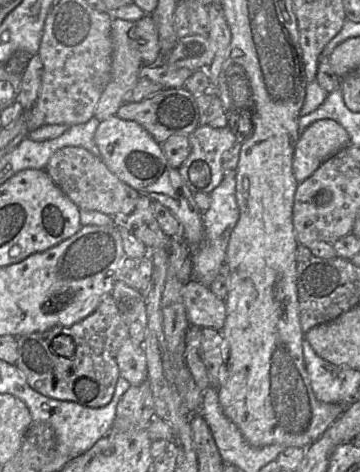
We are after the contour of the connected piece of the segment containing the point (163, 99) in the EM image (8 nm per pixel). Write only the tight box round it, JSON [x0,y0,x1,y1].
[116,87,200,144]

